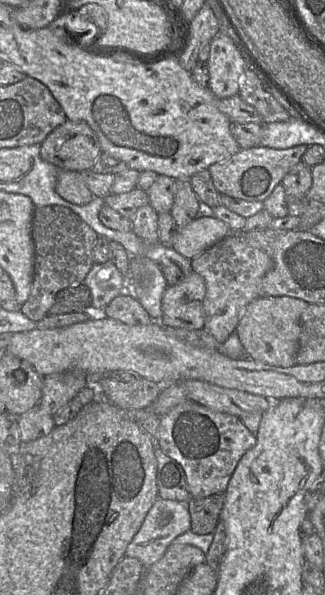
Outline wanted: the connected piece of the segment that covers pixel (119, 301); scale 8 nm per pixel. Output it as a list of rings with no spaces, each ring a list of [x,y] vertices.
[[[127,292],[115,297],[103,314],[127,325],[147,325],[153,321],[138,299]]]

